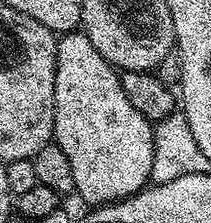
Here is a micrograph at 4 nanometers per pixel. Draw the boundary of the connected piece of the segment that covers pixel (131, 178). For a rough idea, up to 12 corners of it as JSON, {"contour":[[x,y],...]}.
{"contour":[[83,31],[57,39],[53,141],[76,196],[150,184],[153,125]]}

